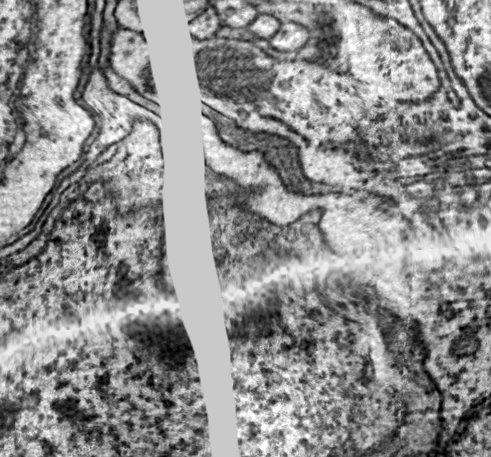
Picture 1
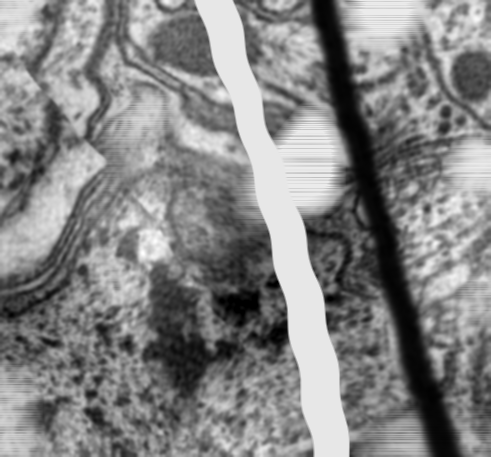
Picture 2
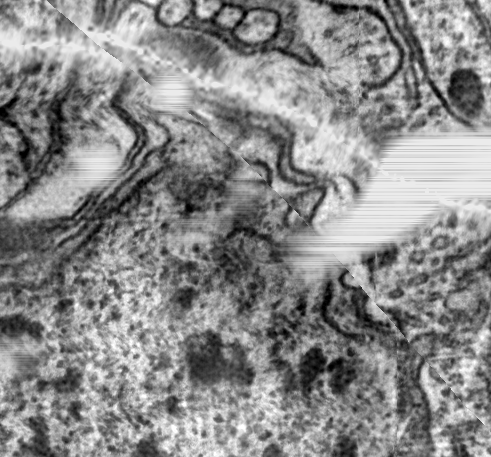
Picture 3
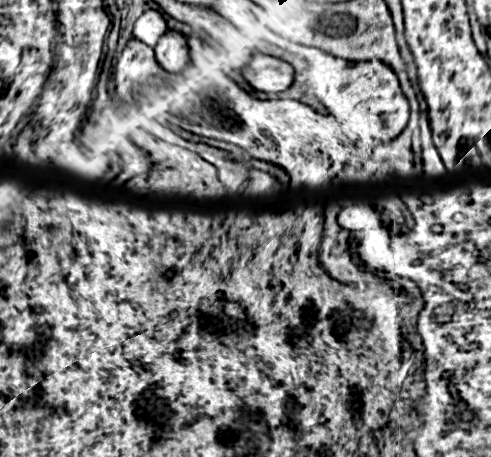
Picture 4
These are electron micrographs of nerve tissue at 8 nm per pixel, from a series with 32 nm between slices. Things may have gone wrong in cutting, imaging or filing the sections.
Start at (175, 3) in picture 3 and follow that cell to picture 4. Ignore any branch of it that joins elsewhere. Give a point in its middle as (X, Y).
(169, 54)

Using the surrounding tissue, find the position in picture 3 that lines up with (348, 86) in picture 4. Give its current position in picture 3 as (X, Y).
(334, 32)

